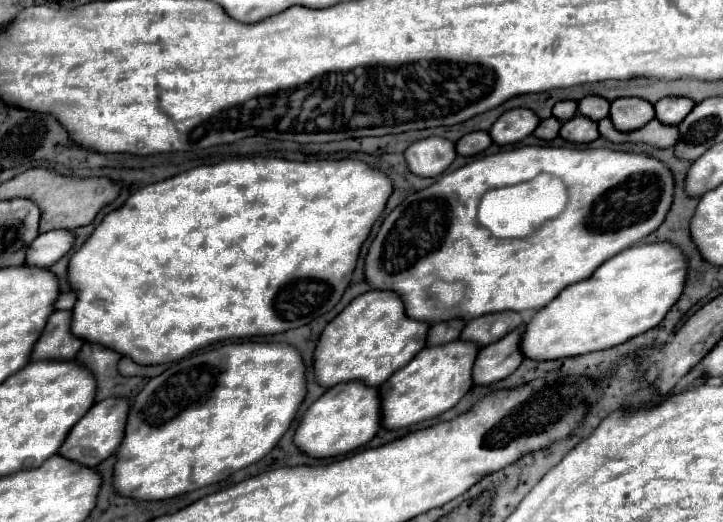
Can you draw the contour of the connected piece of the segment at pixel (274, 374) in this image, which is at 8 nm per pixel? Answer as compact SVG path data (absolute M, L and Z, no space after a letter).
M227 343L171 363L131 403L123 443L117 449L115 487L121 495L159 501L217 483L263 459L291 427L307 395L305 361L289 343Z

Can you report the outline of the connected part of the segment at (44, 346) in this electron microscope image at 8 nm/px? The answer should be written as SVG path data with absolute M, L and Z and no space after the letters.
M55 311L47 327L43 329L39 341L35 343L31 361L39 359L75 359L83 339L71 331L71 311Z

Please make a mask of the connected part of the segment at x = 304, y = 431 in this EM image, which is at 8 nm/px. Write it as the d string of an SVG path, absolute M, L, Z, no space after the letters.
M351 381L327 389L303 415L295 433L295 445L311 457L325 459L351 453L367 445L379 431L379 397L363 381Z

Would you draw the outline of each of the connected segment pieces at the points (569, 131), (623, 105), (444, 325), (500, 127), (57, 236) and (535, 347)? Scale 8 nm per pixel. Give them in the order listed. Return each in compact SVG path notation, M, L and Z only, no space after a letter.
M575 115L571 121L563 123L559 135L567 141L573 141L573 143L589 143L599 137L599 131L597 131L595 121L591 121L589 117Z
M619 97L611 103L611 119L619 131L639 129L655 117L655 109L649 101L639 97Z
M449 319L449 321L441 321L441 323L431 325L427 345L441 345L441 343L449 343L449 341L459 339L463 325L465 325L463 319Z
M525 107L505 111L491 127L489 135L497 145L511 145L533 133L539 125L539 117Z
M47 231L41 233L27 251L27 265L39 265L39 267L51 267L55 261L59 261L71 247L73 247L75 235L73 231Z
M645 241L633 245L605 261L587 281L579 281L577 285L569 285L567 289L563 289L563 293L559 293L555 301L535 313L525 327L521 349L525 357L531 359L559 359L621 345L657 327L665 319L669 309L683 295L683 281L687 281L687 257L683 257L683 253L675 249L675 245L671 245L669 241L657 241L651 245L647 245Z

